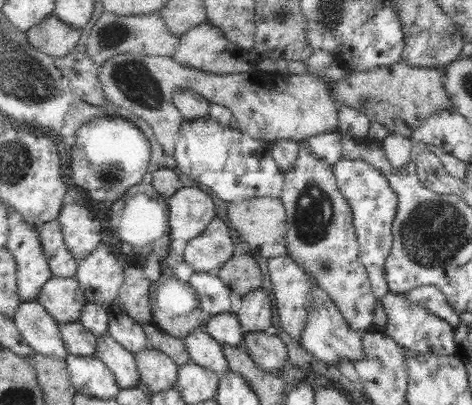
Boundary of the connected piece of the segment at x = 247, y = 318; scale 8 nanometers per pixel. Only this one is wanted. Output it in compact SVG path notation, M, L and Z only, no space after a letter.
M262 288L242 297L242 306L236 313L247 332L267 332L274 323L274 307L270 295Z

